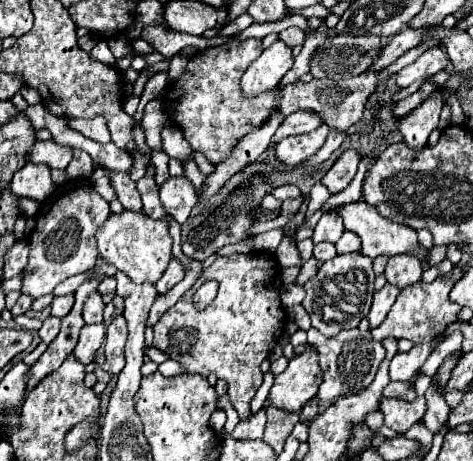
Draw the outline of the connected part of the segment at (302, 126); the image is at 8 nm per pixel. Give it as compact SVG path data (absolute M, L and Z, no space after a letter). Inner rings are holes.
M298 110L298 114L290 114L290 118L286 118L280 128L276 130L274 138L270 140L270 148L276 146L280 140L288 138L288 136L294 136L294 134L306 134L306 132L312 132L320 126L320 118L316 114L306 114L306 110Z

